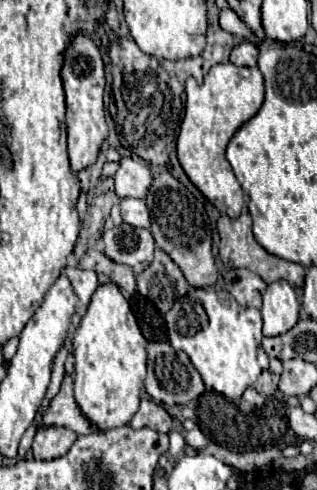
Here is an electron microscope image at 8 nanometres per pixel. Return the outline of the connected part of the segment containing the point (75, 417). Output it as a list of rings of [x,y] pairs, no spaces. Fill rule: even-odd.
[[[64,375],[64,381],[60,385],[60,391],[56,393],[56,397],[50,401],[50,405],[44,411],[42,423],[40,427],[68,427],[72,431],[76,431],[78,435],[88,435],[88,433],[96,433],[98,429],[84,417],[84,413],[80,411],[76,399],[74,399],[74,381],[72,375]]]

